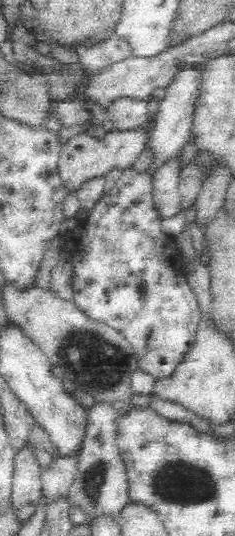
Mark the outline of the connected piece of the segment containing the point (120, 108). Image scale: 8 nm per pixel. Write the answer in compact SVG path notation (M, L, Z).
M128 97L117 100L105 113L115 130L137 131L147 122L148 100L134 100Z

